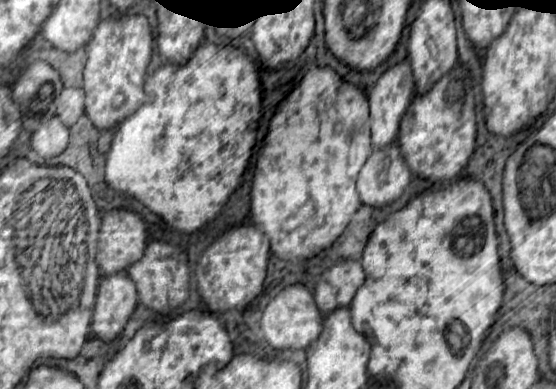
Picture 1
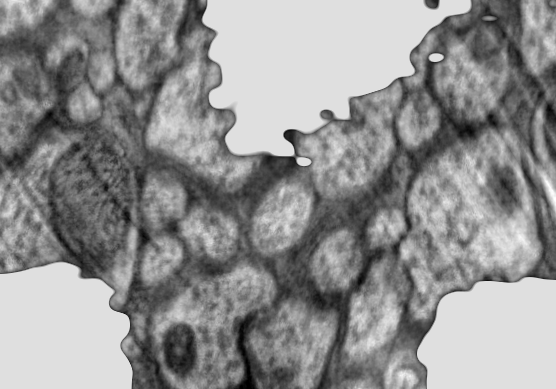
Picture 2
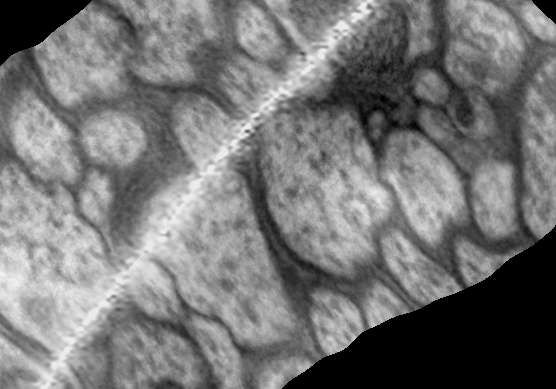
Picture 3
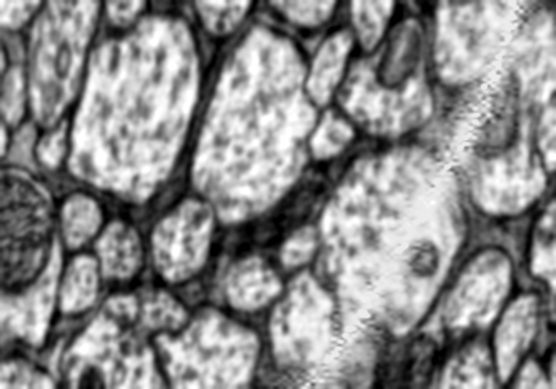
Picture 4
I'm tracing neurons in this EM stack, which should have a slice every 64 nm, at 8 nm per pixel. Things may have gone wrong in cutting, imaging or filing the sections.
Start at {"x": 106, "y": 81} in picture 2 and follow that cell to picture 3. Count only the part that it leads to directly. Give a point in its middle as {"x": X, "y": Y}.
{"x": 429, "y": 119}

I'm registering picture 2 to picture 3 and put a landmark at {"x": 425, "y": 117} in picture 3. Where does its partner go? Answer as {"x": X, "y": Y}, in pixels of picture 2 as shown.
{"x": 104, "y": 76}

